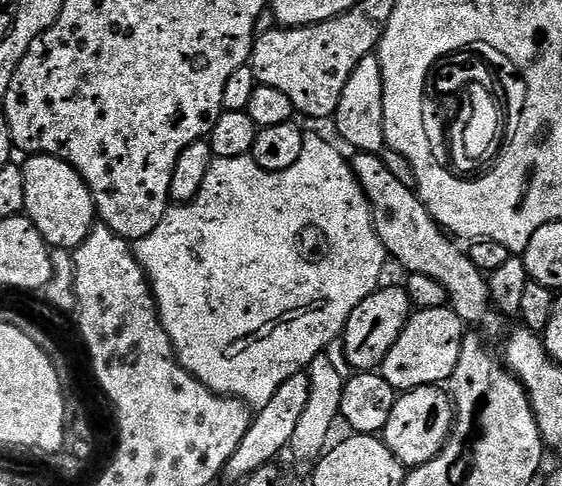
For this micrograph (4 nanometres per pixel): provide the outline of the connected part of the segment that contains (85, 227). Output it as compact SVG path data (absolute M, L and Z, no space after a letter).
M35 154L25 161L20 177L26 201L25 217L40 232L47 246L54 250L77 250L96 226L96 207L90 187L73 166L51 154Z

